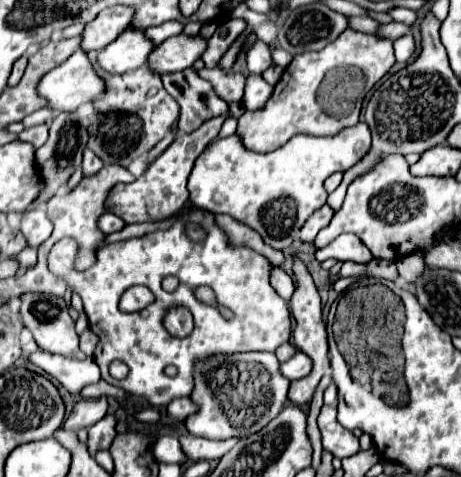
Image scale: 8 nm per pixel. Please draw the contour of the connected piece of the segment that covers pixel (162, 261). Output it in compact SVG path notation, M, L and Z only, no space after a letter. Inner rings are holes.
M194 210L174 222L174 226L166 232L106 244L96 252L98 260L90 270L80 272L74 268L77 249L73 239L60 240L49 253L48 268L66 280L70 290L74 290L84 302L88 328L98 336L94 360L102 370L102 380L122 388L126 394L144 398L150 406L168 406L172 398L190 396L192 370L198 358L254 350L274 352L280 344L290 340L288 302L276 294L268 280L272 264L262 254L246 246L230 244L228 236L216 226L212 212ZM194 216L200 216L200 220L192 220ZM190 222L200 222L200 226L206 230L204 240L192 242L188 238L186 224ZM168 274L176 276L180 282L178 290L174 292L166 292L160 286L162 278ZM134 284L148 286L154 294L154 302L140 312L120 312L120 296ZM198 286L210 286L216 292L216 300L234 316L226 320L216 308L202 304L194 296L194 288ZM176 306L192 310L194 330L188 338L170 336L164 328L166 312ZM114 360L120 360L130 368L126 380L116 380L110 376L108 368ZM166 366L174 366L178 370L174 378L166 376Z

